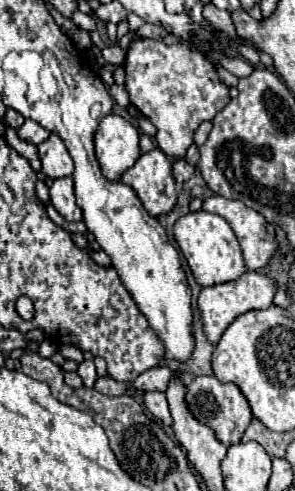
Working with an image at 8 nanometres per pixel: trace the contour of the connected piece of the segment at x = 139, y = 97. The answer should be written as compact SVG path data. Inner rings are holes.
M136 38L126 52L124 70L130 102L156 126L156 146L168 158L184 158L200 122L212 120L230 102L228 86L220 82L216 64L188 46L166 46L160 40Z

